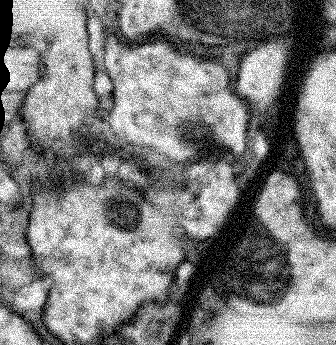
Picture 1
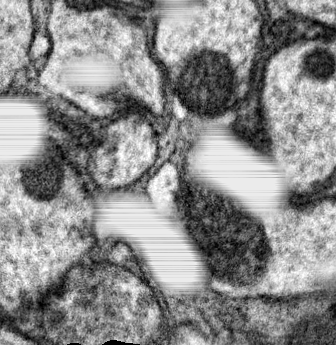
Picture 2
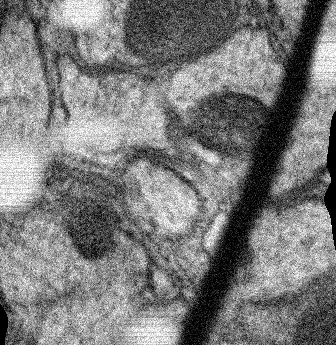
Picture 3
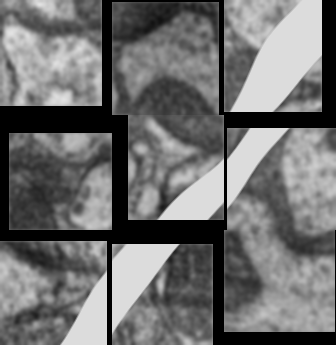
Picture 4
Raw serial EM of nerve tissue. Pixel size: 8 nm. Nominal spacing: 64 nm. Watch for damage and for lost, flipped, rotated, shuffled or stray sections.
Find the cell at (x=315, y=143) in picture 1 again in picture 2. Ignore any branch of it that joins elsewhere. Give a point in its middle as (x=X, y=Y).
(x=317, y=105)

